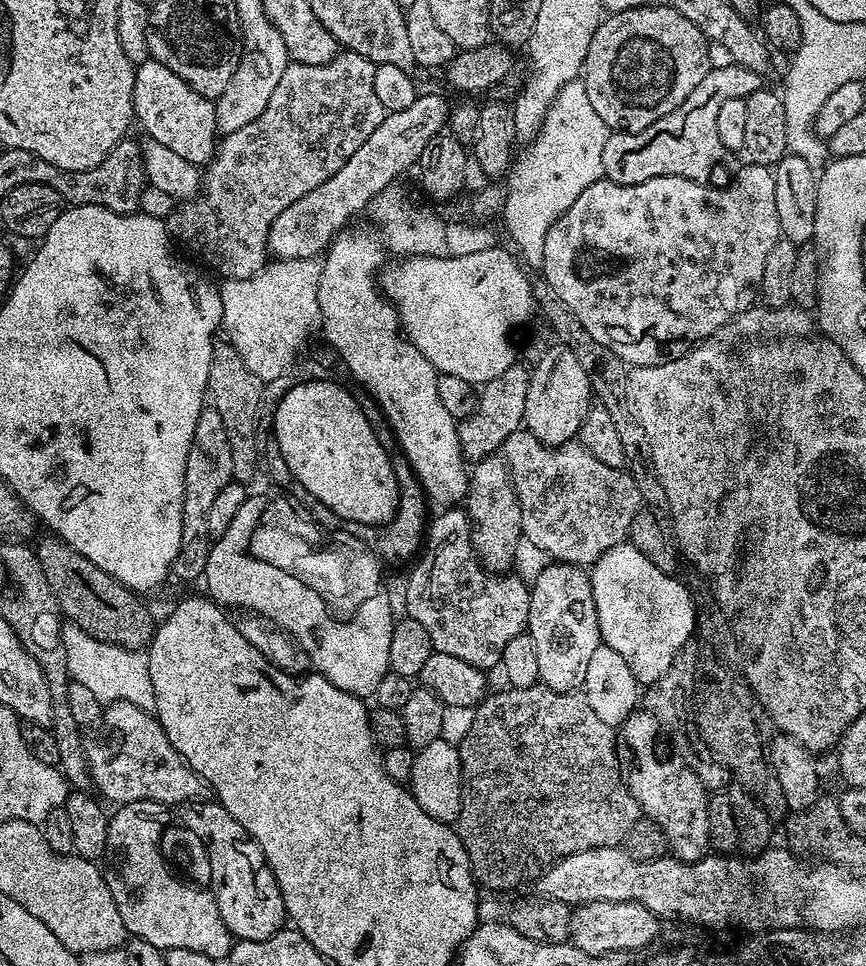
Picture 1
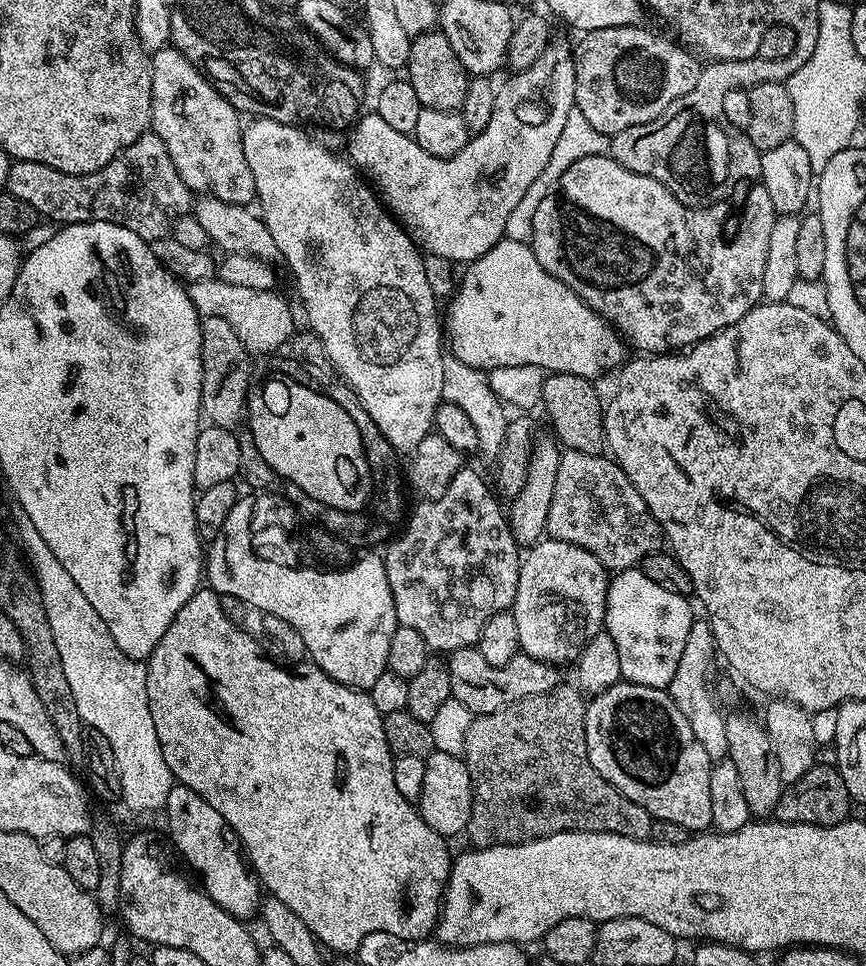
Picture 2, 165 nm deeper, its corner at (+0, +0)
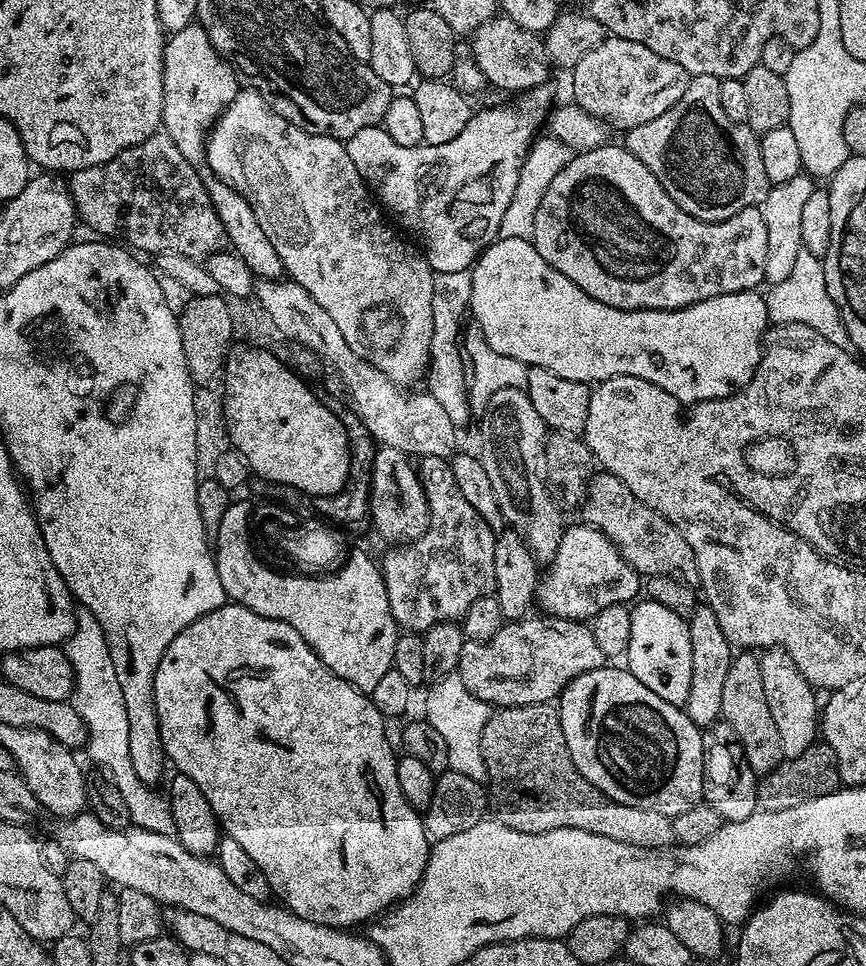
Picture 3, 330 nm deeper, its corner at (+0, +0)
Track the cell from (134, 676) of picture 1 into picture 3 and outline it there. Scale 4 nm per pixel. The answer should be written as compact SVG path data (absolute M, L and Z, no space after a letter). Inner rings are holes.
M76 608L76 629L63 649L70 658L70 666L74 666L76 685L70 703L78 710L78 718L82 718L88 731L87 759L99 760L104 769L113 774L126 804L129 821L135 827L154 830L154 834L175 836L174 814L169 801L161 793L160 797L152 792L156 790L143 784L138 774L134 774L134 762L130 762L130 722L126 718L126 702L122 702L122 690L118 687L118 674L108 649L108 639L102 626L98 626L98 618L94 618L90 610Z

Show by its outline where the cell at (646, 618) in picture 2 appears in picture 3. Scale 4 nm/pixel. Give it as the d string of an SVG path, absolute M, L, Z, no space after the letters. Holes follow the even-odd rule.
M647 598L641 599L635 607L631 609L630 646L626 653L628 671L634 674L634 678L638 678L638 682L642 682L642 686L654 690L658 698L666 698L666 702L671 704L687 705L692 673L687 619L662 606L662 602L654 602Z

